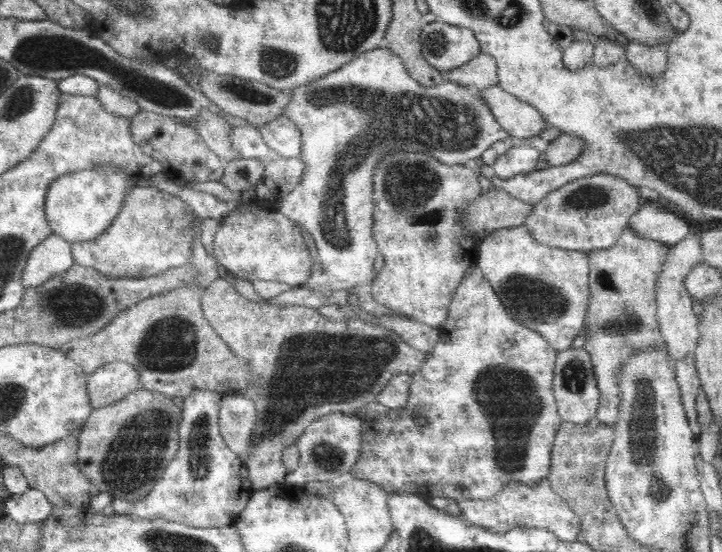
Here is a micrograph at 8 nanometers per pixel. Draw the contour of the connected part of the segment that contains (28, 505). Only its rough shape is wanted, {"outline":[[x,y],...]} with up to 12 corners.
{"outline":[[36,488],[10,495],[5,514],[20,524],[42,522],[53,508]]}

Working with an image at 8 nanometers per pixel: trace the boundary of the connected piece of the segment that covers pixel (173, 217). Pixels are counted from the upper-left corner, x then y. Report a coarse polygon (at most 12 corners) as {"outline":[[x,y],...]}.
{"outline":[[134,186],[114,222],[72,243],[110,279],[190,262],[198,218],[178,196]]}

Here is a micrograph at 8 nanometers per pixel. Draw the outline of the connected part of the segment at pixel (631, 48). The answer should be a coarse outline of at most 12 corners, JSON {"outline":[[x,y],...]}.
{"outline":[[635,40],[625,49],[628,62],[643,76],[660,80],[668,47]]}

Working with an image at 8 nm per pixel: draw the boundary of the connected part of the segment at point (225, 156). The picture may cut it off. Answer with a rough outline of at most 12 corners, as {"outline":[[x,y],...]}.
{"outline":[[204,108],[190,124],[222,161],[237,160],[232,125]]}

